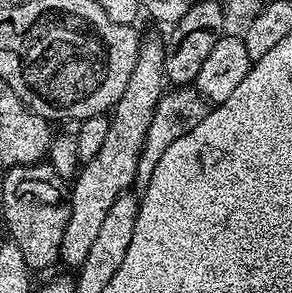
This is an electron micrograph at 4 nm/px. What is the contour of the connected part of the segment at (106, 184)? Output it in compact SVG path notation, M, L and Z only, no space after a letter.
M152 34L145 37L140 44L138 60L134 62L134 72L126 82L126 92L117 100L108 119L108 131L102 148L94 160L83 163L70 186L68 207L70 220L66 220L66 232L60 245L60 262L63 265L79 268L90 253L94 239L106 220L114 200L118 196L129 193L133 189L135 173L138 172L139 154L143 150L146 132L149 131L150 120L161 97L166 93L164 76L164 38Z

